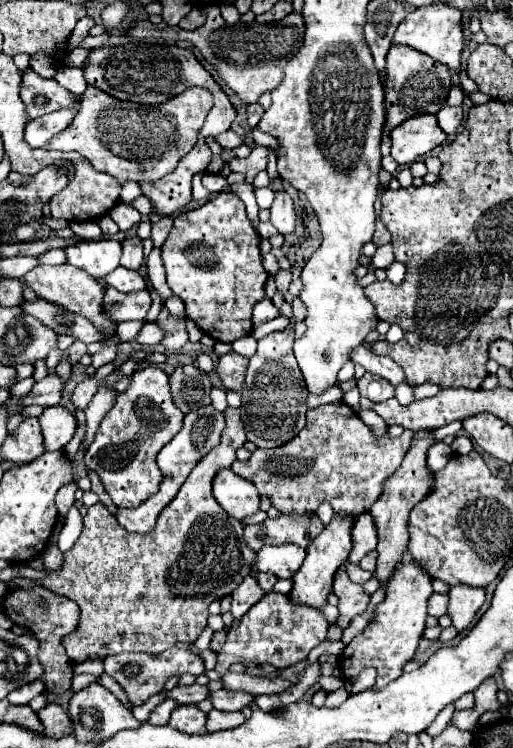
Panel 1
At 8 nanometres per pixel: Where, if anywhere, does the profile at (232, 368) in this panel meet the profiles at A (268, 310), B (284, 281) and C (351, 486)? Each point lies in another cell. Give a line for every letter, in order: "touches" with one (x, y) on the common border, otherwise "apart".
A: apart
B: apart
C: apart

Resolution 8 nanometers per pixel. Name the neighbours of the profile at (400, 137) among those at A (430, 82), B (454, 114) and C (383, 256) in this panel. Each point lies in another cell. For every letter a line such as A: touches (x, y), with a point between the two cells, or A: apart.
A: touches (411, 117)
B: touches (440, 127)
C: apart

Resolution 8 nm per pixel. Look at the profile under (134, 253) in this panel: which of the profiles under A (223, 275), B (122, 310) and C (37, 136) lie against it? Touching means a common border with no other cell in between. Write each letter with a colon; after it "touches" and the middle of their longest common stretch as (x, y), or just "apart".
A: apart
B: apart
C: apart

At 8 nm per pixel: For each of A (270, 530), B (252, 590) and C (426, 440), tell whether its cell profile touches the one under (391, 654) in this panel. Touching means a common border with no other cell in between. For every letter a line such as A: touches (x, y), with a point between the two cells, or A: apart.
A: apart
B: apart
C: touches (395, 570)

